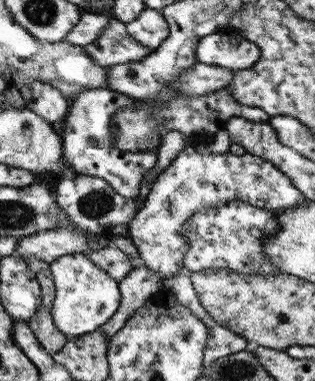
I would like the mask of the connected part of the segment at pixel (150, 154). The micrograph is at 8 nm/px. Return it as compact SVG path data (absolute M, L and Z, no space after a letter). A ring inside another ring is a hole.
M108 87L86 89L70 104L67 118L60 130L64 137L64 164L68 169L77 175L107 180L120 195L124 195L125 198L136 199L139 194L139 187L144 182L144 174L148 174L156 166L159 155L158 148L146 148L146 150L128 153L126 150L120 150L119 147L115 146L115 140L112 139L112 120L115 120L116 111L120 109L122 104L130 104L130 99L132 98L123 98L120 92Z

